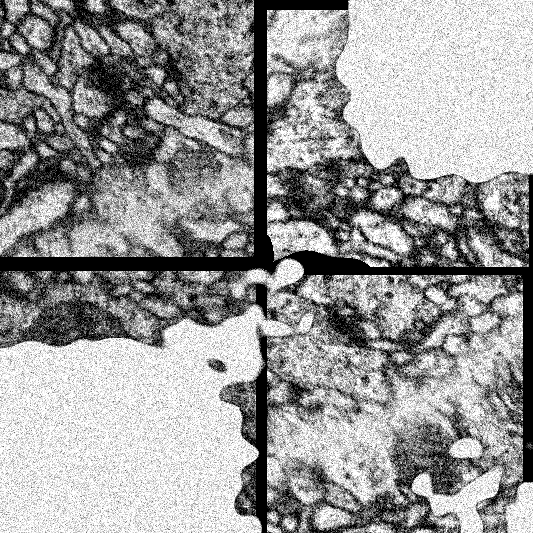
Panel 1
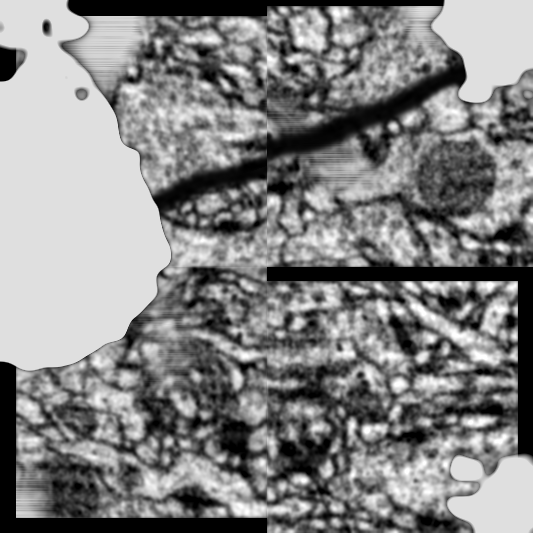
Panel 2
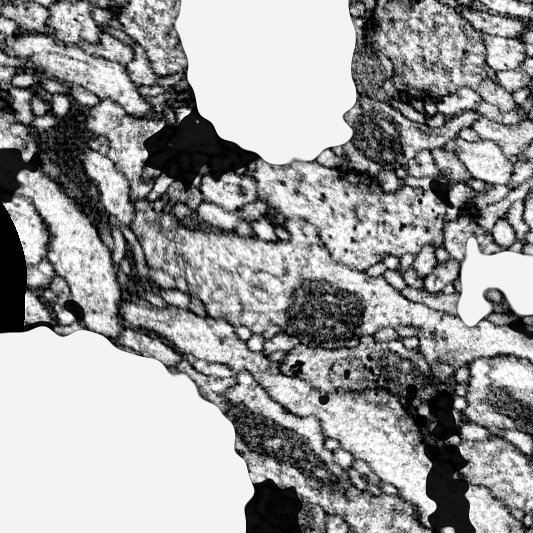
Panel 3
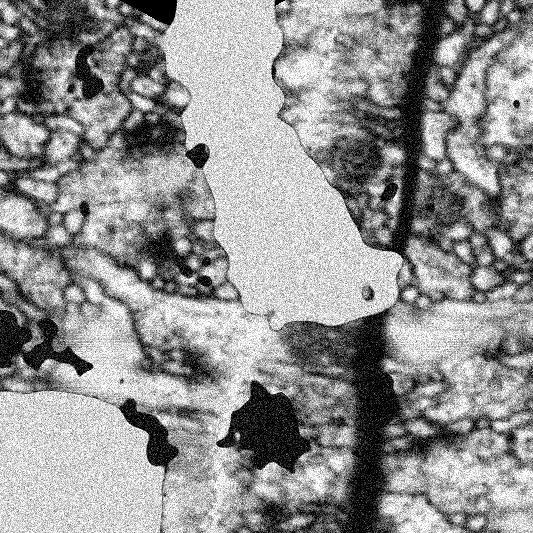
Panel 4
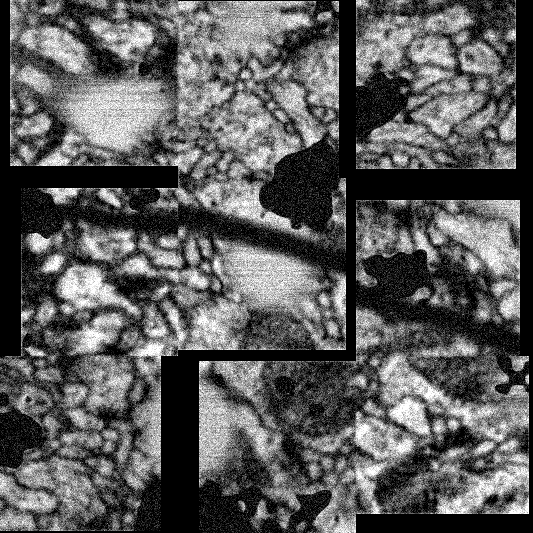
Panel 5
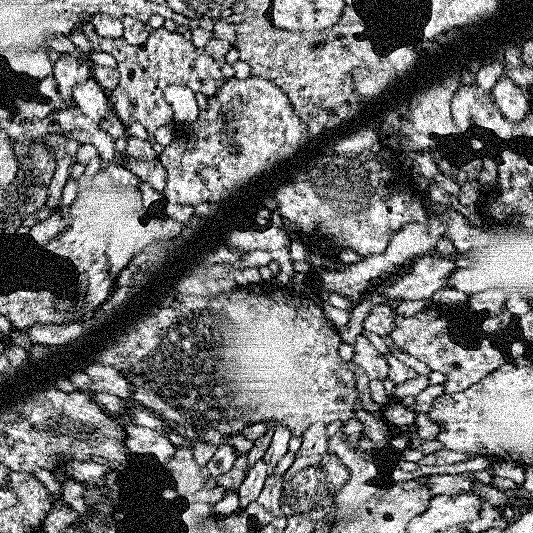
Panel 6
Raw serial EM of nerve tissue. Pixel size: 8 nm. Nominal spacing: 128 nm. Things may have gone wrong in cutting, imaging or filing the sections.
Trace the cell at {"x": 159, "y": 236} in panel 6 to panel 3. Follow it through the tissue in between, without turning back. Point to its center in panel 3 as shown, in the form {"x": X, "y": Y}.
{"x": 366, "y": 74}

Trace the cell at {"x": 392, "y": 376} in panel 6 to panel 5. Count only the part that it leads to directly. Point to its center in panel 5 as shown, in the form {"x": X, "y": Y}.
{"x": 75, "y": 393}

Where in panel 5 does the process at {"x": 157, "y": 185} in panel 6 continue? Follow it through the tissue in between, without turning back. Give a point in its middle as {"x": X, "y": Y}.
{"x": 386, "y": 131}

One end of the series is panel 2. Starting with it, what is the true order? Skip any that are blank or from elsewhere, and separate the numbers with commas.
2, 4, 3, 5, 1, 6

